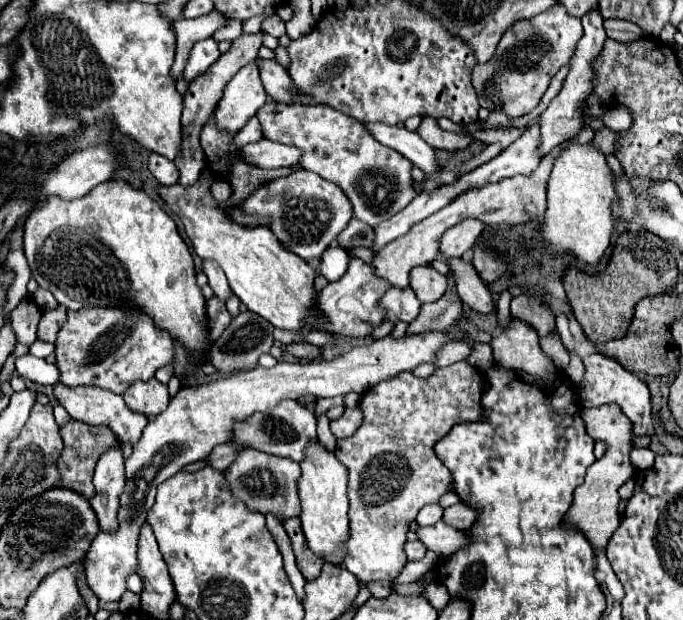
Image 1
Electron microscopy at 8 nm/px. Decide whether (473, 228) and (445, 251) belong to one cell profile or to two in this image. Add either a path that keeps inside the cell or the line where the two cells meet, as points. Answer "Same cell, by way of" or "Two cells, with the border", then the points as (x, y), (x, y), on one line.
Same cell, by way of (455, 233)

